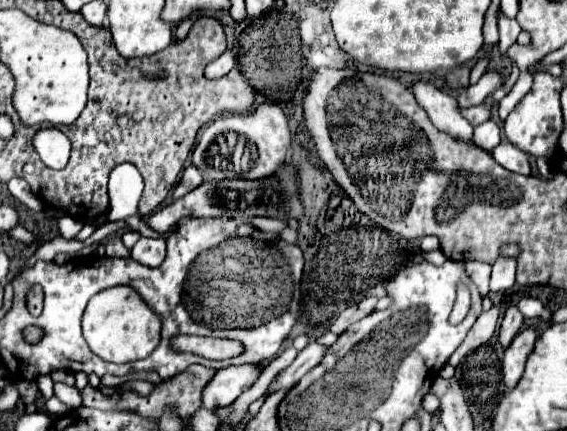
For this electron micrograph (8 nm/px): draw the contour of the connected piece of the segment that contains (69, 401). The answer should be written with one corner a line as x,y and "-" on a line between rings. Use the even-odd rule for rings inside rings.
56,382
54,384
54,396
60,400
60,402
64,402
70,410
76,410
76,408
80,408
80,392
78,392
78,388
74,388
74,386
68,386
68,384
64,384
64,382

